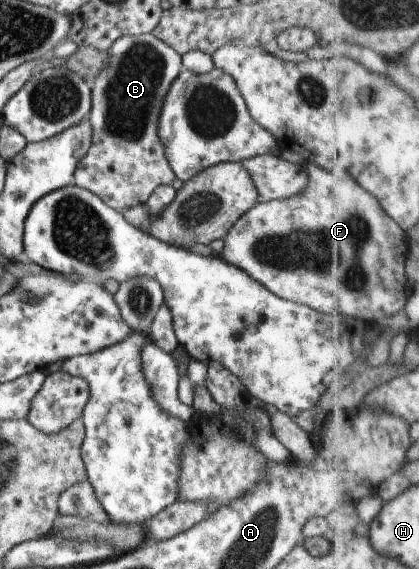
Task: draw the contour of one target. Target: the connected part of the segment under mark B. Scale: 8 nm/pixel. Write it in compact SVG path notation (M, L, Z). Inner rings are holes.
M153 32L138 36L121 36L108 50L109 63L95 78L91 89L91 109L88 114L93 128L91 145L78 163L73 177L75 185L93 192L104 204L117 211L136 205L146 205L150 195L160 185L171 185L176 179L168 164L163 142L157 133L159 114L165 94L182 72L181 56Z

